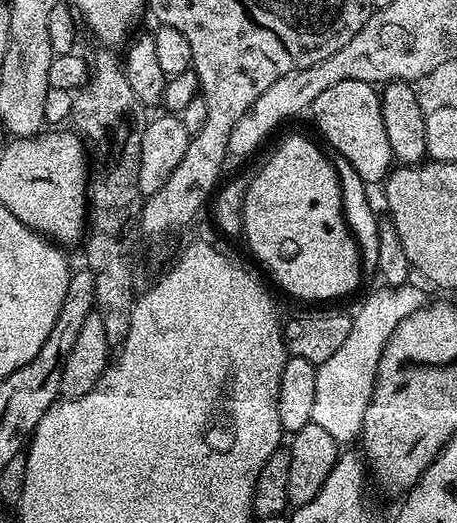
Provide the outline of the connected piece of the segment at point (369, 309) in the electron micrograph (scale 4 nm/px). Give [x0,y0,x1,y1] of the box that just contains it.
[311,283,427,447]

